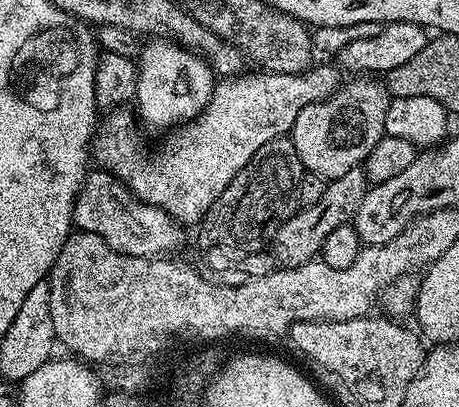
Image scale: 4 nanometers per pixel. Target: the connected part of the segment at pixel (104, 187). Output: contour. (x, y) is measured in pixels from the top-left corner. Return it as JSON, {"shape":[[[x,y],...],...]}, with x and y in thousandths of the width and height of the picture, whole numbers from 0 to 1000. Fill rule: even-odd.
{"shape":[[[224,418],[194,420],[157,511],[157,536],[172,568],[214,575],[231,604],[277,629],[357,634],[401,590],[403,563],[383,538],[344,506],[303,491],[259,437]]]}

